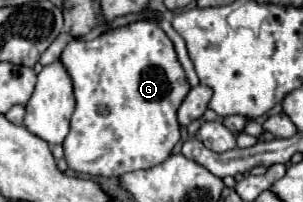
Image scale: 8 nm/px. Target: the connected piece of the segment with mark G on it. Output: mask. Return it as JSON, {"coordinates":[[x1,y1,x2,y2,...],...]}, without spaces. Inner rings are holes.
{"coordinates":[[137,21,117,27,101,33,93,41,73,39,63,49,61,61,73,79,77,99,69,135,63,141,65,159,73,171,93,177,119,177,131,171,151,169,171,155,173,147,181,139,177,109,191,87,177,61,173,43,157,21]]}

